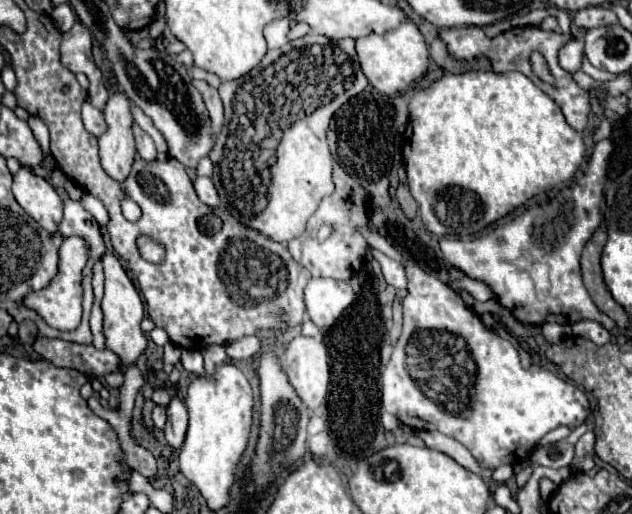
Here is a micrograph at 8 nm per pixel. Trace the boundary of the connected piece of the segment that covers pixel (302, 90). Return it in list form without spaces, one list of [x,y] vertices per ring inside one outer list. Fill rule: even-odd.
[[[307,34],[303,38],[297,38],[285,44],[279,50],[271,50],[265,56],[265,60],[259,66],[255,66],[255,70],[251,70],[249,74],[245,74],[243,78],[235,82],[223,82],[219,86],[219,94],[225,104],[225,126],[217,138],[215,150],[211,150],[209,154],[215,166],[213,184],[219,192],[221,204],[241,224],[257,230],[269,240],[289,242],[301,236],[309,216],[317,210],[323,196],[329,196],[335,190],[333,180],[331,180],[331,152],[325,138],[329,120],[339,106],[343,106],[349,98],[363,92],[365,86],[367,86],[367,78],[361,72],[357,52],[355,52],[355,42],[351,38],[331,40],[319,34]],[[233,110],[235,110],[235,122],[233,122],[235,138],[233,138],[233,126],[231,126]]]

